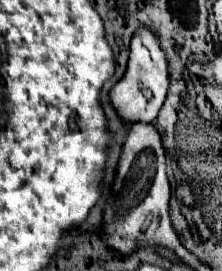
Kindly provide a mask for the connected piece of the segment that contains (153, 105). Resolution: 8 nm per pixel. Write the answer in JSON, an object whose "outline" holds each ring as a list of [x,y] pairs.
{"outline":[[[139,27],[135,37],[131,39],[131,55],[129,65],[123,79],[111,89],[111,103],[117,113],[127,121],[155,121],[161,111],[165,97],[169,91],[169,61],[165,51],[161,49],[161,41],[151,27]]]}

